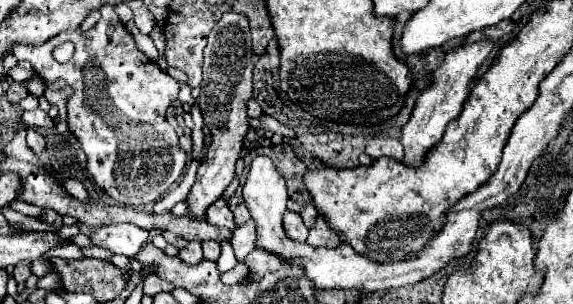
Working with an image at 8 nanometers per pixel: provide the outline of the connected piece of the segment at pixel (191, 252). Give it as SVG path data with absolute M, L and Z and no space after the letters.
M188 242L188 246L178 252L178 256L186 264L198 264L202 260L202 242Z

